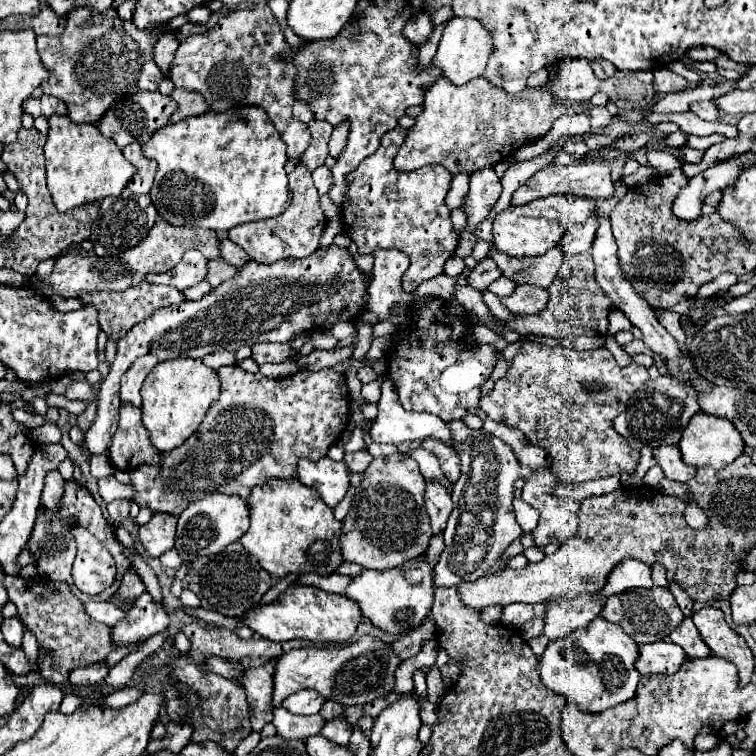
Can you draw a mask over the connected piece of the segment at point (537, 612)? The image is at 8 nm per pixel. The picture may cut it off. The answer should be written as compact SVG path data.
M540 602L540 604L508 604L502 614L502 624L520 628L524 622L528 622L536 616L544 616L544 612L546 612L544 602Z

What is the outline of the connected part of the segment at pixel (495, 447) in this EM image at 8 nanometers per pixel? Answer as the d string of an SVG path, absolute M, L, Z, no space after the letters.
M450 420L446 426L452 432L452 438L464 446L462 450L462 474L452 488L454 510L448 518L444 530L446 548L440 554L440 560L434 566L434 584L436 586L456 586L460 582L472 582L486 574L486 570L500 558L508 544L520 538L522 528L516 522L512 500L514 500L514 482L526 478L532 472L522 468L512 452L500 438L484 430L472 430L462 420Z

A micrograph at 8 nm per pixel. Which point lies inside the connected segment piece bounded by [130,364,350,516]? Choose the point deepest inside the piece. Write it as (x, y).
(258, 428)

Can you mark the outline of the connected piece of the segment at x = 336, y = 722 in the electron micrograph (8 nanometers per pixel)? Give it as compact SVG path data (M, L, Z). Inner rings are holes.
M334 718L330 722L326 722L326 726L322 728L322 736L326 736L330 742L338 744L338 746L348 746L352 734L352 726L348 724L348 720L344 718Z

